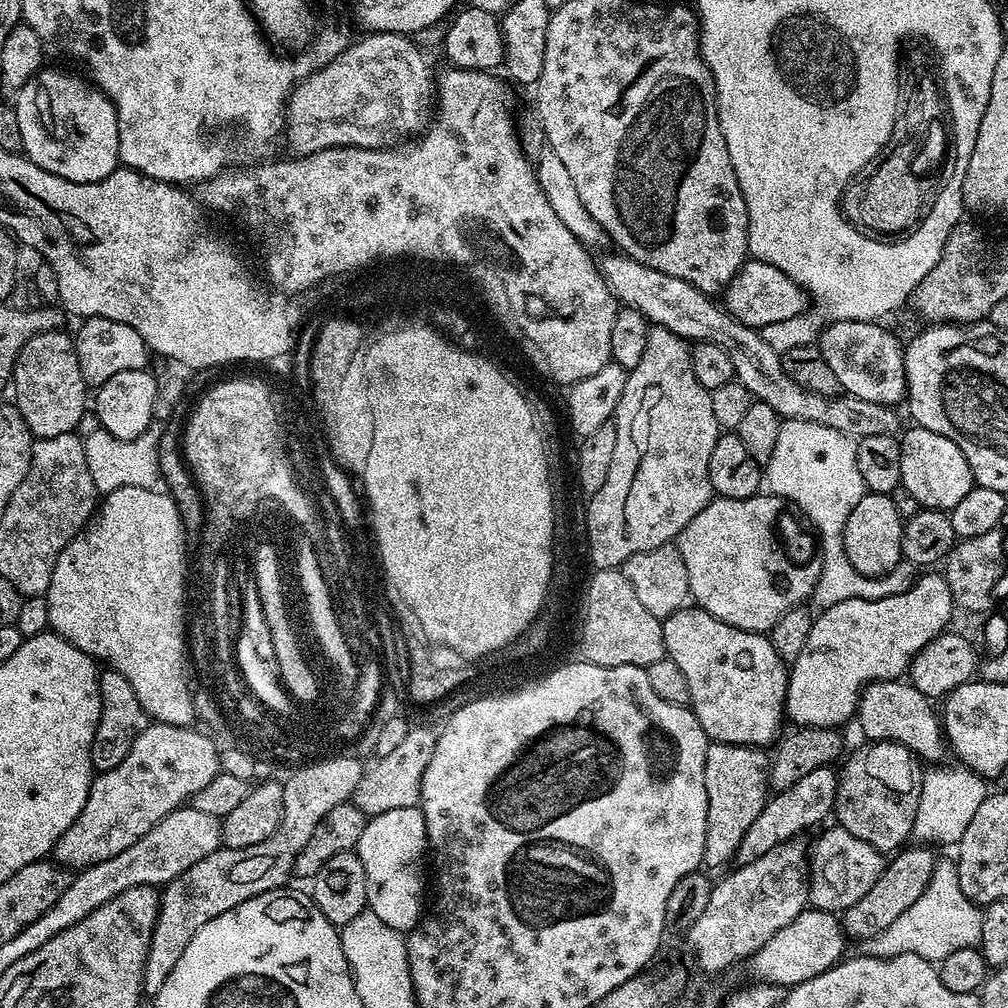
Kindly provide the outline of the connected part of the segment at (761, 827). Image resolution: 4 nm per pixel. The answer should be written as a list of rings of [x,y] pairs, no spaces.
[[[829,766],[814,770],[806,774],[806,778],[798,778],[794,786],[783,789],[779,794],[773,795],[764,805],[762,814],[754,818],[750,830],[746,830],[746,838],[742,838],[742,846],[738,846],[735,863],[737,865],[758,862],[762,854],[774,850],[774,846],[785,844],[788,840],[797,839],[803,828],[810,828],[814,824],[823,825],[824,819],[833,815],[836,807],[836,781],[838,772],[835,767]]]

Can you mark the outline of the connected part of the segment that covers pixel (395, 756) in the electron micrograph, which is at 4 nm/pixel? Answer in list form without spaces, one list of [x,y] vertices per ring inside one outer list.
[[[409,727],[404,741],[391,754],[379,757],[376,765],[365,767],[362,778],[354,790],[351,803],[362,810],[365,817],[386,814],[386,810],[402,810],[415,808],[420,803],[420,787],[422,774],[426,774],[426,766],[430,766],[430,758],[434,754],[437,733],[428,728]]]

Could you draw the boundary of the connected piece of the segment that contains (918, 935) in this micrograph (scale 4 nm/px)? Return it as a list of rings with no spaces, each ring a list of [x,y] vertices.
[[[940,858],[918,902],[914,902],[910,910],[902,910],[902,915],[894,918],[894,922],[890,922],[882,934],[874,934],[874,938],[859,941],[858,952],[862,956],[877,956],[883,960],[898,954],[918,954],[927,960],[939,962],[946,958],[946,954],[954,954],[954,950],[979,945],[982,918],[982,911],[977,904],[962,894],[955,863],[951,859]]]

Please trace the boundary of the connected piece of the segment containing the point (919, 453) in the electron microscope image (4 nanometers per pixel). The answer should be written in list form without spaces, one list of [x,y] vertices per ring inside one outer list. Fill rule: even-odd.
[[[912,426],[905,436],[899,437],[899,442],[902,462],[900,483],[914,494],[914,498],[918,498],[921,508],[951,510],[958,506],[965,494],[970,494],[974,486],[970,462],[966,462],[966,454],[962,454],[950,438],[942,438],[942,434],[934,434],[934,430]]]

